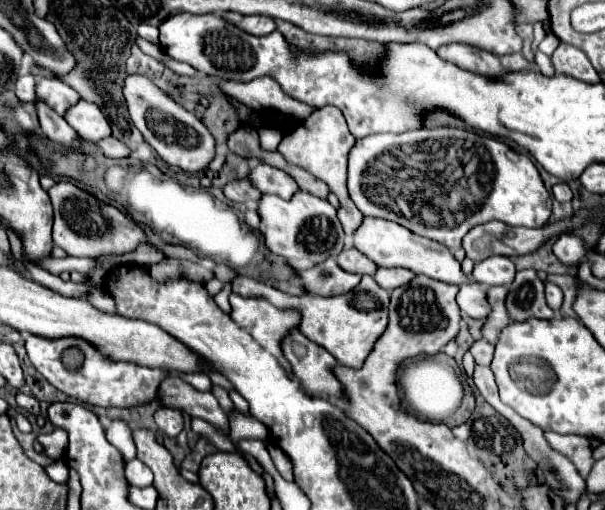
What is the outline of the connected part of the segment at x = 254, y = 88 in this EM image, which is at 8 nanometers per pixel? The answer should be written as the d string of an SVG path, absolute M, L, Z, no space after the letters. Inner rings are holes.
M259 77L259 79L249 81L249 83L221 81L219 89L223 93L227 93L229 97L235 97L241 103L245 103L249 109L259 111L259 109L271 107L271 109L277 109L295 121L303 121L315 111L313 107L299 103L299 101L291 99L289 95L285 95L281 91L281 87L271 77Z

